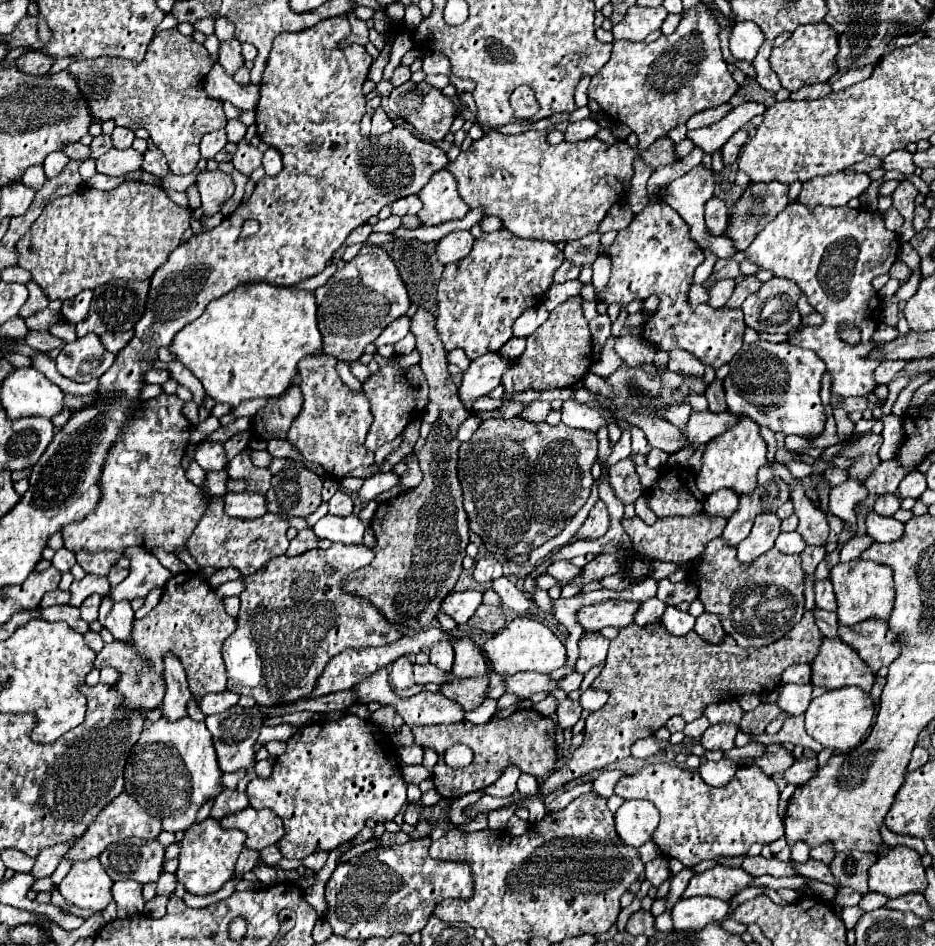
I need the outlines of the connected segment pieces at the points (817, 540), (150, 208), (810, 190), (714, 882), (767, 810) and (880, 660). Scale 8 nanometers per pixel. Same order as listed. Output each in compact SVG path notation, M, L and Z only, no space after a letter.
M772 462L772 470L790 486L790 500L794 504L794 514L798 516L798 532L806 540L806 544L826 544L828 538L828 520L826 516L812 504L810 498L806 498L805 489L794 481L790 470L782 462Z
M124 182L118 188L104 192L96 188L80 188L68 196L46 204L44 212L32 224L30 232L18 242L18 266L32 272L32 280L44 288L50 300L70 300L86 288L98 288L112 278L148 280L168 260L168 254L180 246L182 234L190 228L190 216L182 216L168 194L154 184Z
M836 172L818 176L814 180L804 182L802 192L798 196L798 202L812 206L844 206L850 198L860 196L870 186L872 178L866 172Z
M718 864L702 874L694 874L682 898L714 896L724 902L730 902L730 898L740 890L744 890L750 882L752 882L752 876L742 868L728 868Z
M652 762L638 774L624 776L614 792L624 800L650 800L658 808L660 824L652 840L664 856L678 858L684 866L694 866L702 860L746 856L752 844L768 844L784 836L784 820L778 816L778 786L758 766L738 768L726 786L714 788L690 770Z
M862 622L860 626L840 626L840 638L870 666L876 674L882 666L900 654L900 642L886 622Z

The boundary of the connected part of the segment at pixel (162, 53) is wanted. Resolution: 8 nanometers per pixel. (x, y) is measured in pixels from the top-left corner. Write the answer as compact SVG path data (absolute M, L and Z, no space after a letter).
M178 28L160 32L148 46L146 58L140 64L124 58L100 56L80 60L68 66L70 74L80 78L84 98L92 104L96 120L112 118L116 126L146 128L152 142L164 152L168 168L174 174L190 174L198 160L198 144L206 132L226 126L226 116L220 100L212 100L204 92L204 76L212 68L212 60L202 44L192 36L184 36Z

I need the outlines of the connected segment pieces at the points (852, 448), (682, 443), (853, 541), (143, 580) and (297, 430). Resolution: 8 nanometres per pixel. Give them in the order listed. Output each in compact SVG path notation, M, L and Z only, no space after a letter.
M874 432L858 434L854 440L850 440L844 446L842 456L852 460L852 466L848 468L850 480L858 480L860 484L868 480L872 470L876 470L882 464L878 456L880 446L882 446L882 434L874 434Z
M618 408L618 416L622 420L628 420L630 424L642 428L646 438L650 440L650 444L654 448L660 448L660 450L668 452L668 454L674 454L674 452L690 446L690 442L684 438L684 434L674 424L670 424L666 420L640 416L632 408Z
M854 536L854 538L850 538L840 550L840 562L856 560L862 554L862 550L866 550L870 544L872 544L870 536Z
M136 546L128 548L130 558L130 574L116 588L110 590L114 600L130 600L130 598L146 598L150 590L164 588L166 582L174 576L168 568L164 568L156 556L140 550Z
M316 354L312 358L304 358L304 362L300 362L300 388L304 394L304 406L302 406L298 418L292 422L286 440L302 454L304 462L322 464L324 470L332 478L340 480L350 470L354 470L358 466L370 466L374 462L374 454L368 454L364 448L366 434L372 426L372 413L366 394L356 394L348 386L344 386L334 370L334 364L336 364L336 358L332 358L328 354Z

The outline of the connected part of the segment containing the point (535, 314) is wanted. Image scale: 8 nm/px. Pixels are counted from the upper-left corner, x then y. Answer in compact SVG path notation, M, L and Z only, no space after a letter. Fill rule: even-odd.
M544 304L526 310L526 312L516 320L514 336L530 336L542 322L546 322L546 318L548 318L548 310L546 310Z

